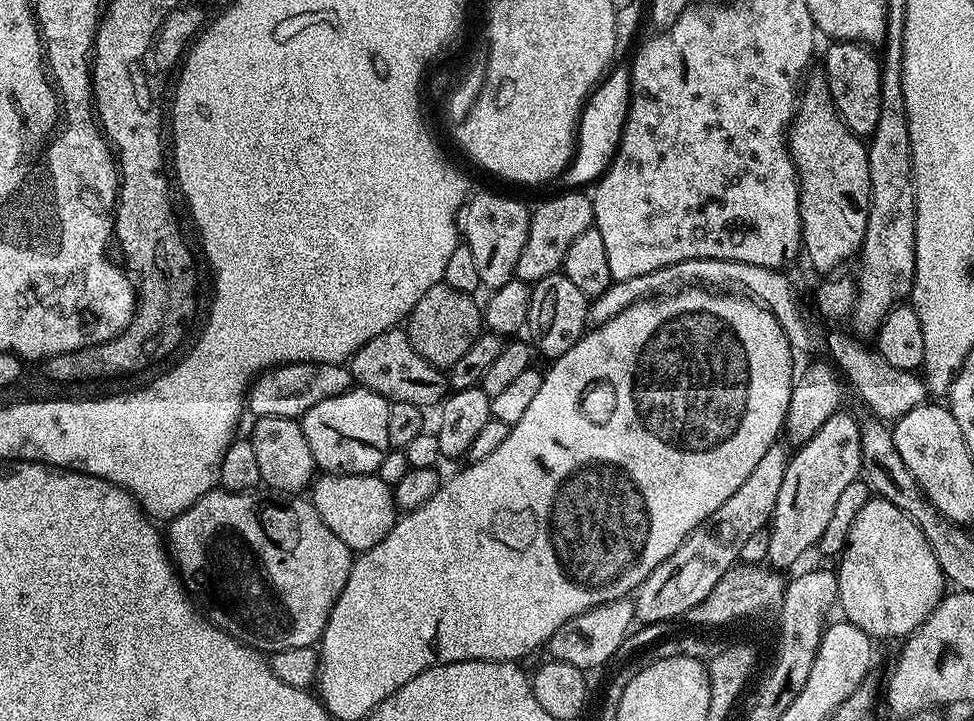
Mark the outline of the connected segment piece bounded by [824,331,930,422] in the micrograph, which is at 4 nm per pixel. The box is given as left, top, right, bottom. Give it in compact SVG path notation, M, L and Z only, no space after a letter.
M832 332L825 338L824 344L828 347L829 356L827 359L843 373L850 388L852 383L853 390L860 395L861 402L872 411L869 413L875 419L885 422L901 420L929 399L930 393L928 385L924 383L923 375L898 370L898 366L890 366L890 362L886 362L886 358L880 355L879 351L871 347L863 348L860 345L863 343L855 335L845 332Z

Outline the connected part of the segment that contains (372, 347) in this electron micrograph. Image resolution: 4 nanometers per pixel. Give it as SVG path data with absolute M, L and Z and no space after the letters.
M399 327L378 334L352 355L353 381L359 387L382 394L388 401L410 402L421 406L439 405L449 395L450 385L445 373L426 360L411 344L407 331Z

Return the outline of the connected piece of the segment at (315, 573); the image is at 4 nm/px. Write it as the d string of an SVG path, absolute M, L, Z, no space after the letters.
M213 490L202 496L197 504L190 506L183 514L171 521L167 525L168 532L166 528L166 540L170 545L174 563L181 577L190 585L191 591L197 597L200 595L204 599L205 605L203 604L203 607L206 609L212 623L229 632L231 636L235 636L237 640L243 640L245 644L250 644L253 648L265 654L290 650L298 646L313 647L323 637L328 619L342 594L342 590L346 586L346 582L350 578L354 563L354 553L352 549L346 546L346 542L342 542L342 538L338 538L338 534L334 534L334 530L330 530L330 526L320 517L311 499L276 498L280 500L255 500L254 496L242 492Z

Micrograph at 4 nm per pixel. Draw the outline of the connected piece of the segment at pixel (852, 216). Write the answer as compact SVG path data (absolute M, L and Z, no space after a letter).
M809 75L788 132L788 147L800 178L800 234L808 260L820 272L832 274L864 247L868 212L872 208L872 178L868 145L844 124L823 75Z

